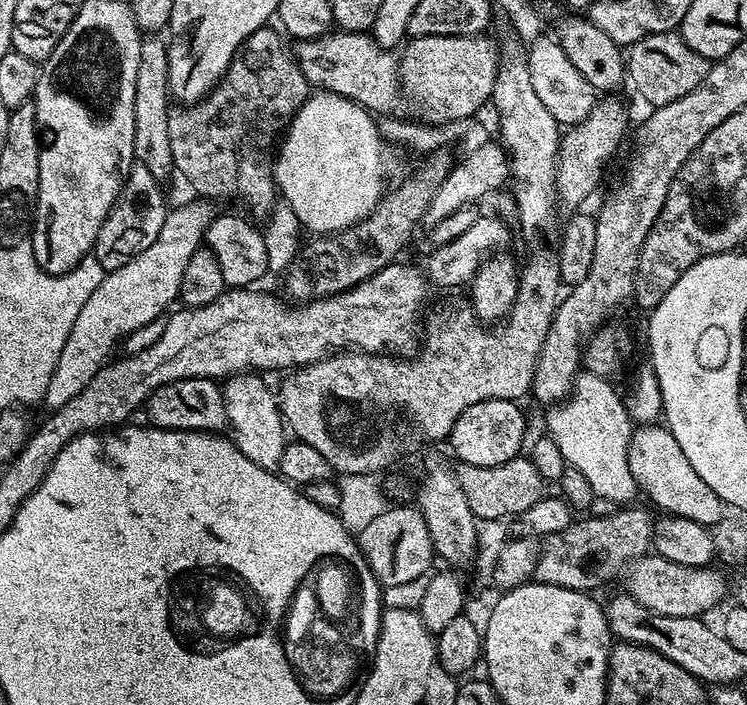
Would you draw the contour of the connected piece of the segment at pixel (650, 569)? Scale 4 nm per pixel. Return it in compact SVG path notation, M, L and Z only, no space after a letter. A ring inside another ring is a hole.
M649 554L634 561L627 569L627 595L633 596L646 610L663 616L698 616L703 617L724 596L724 576L715 572L715 567L678 565L677 562Z

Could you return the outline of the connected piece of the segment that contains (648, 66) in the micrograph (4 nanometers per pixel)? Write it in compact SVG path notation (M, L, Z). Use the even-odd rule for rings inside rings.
M679 31L650 34L638 42L627 45L626 48L627 79L630 84L632 80L637 94L652 108L661 108L670 102L678 102L678 98L683 98L685 94L690 94L690 90L694 90L694 86L698 86L698 82L702 82L702 78L706 78L709 67L709 60L702 54L698 54L698 50L690 50L690 46L686 46L686 42L680 36Z

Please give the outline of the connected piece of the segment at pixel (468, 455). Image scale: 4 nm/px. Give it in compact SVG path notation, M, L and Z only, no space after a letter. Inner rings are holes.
M487 400L478 402L478 406L470 406L470 410L462 410L458 414L458 422L454 422L450 443L455 458L461 464L470 466L502 466L502 462L510 462L521 455L524 444L524 412L521 405L514 400Z

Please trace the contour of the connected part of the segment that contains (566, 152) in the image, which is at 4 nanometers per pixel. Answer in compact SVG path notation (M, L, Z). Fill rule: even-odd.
M616 98L597 99L596 105L582 122L571 125L563 133L560 153L556 159L556 199L569 210L579 209L580 203L595 190L604 176L604 167L628 132L628 112Z

